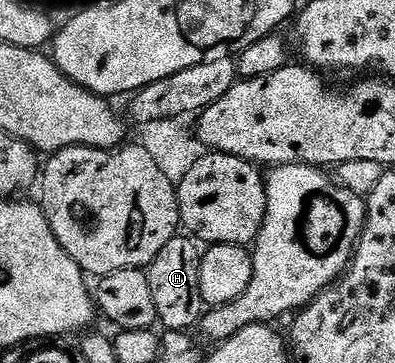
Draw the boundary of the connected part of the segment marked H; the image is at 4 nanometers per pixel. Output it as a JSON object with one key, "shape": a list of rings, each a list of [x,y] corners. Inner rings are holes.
{"shape":[[[179,234],[171,238],[168,246],[164,246],[160,254],[156,254],[156,258],[149,266],[152,302],[156,302],[158,324],[165,331],[190,332],[193,324],[195,327],[204,315],[204,305],[200,294],[202,253],[203,249],[197,239],[186,234]]]}

